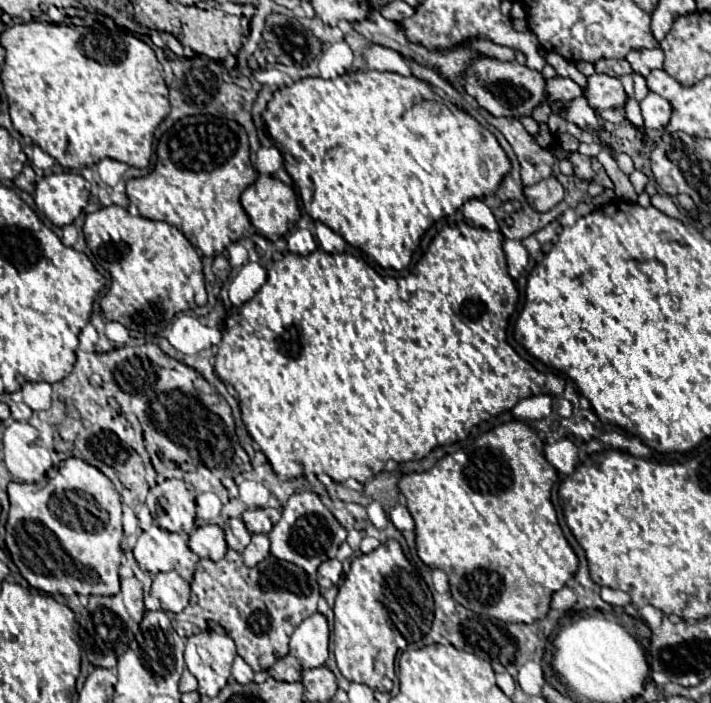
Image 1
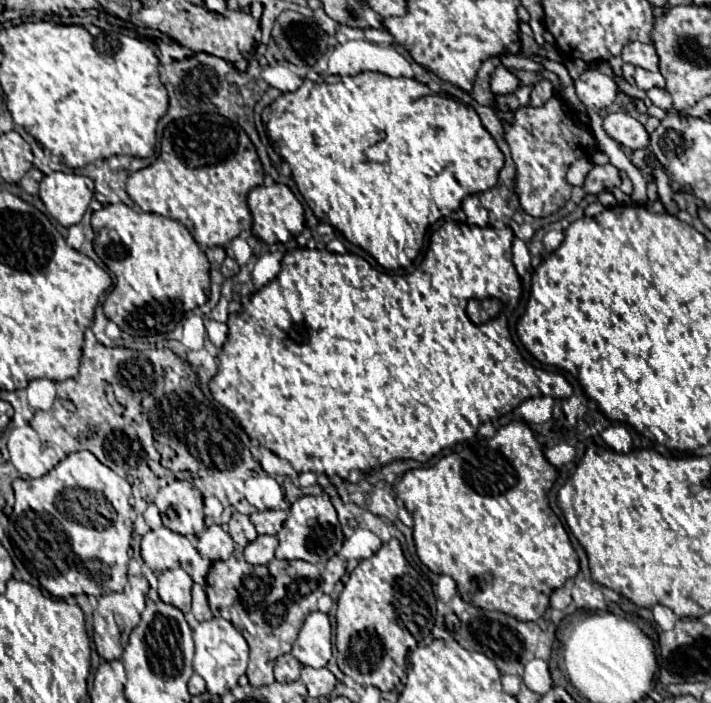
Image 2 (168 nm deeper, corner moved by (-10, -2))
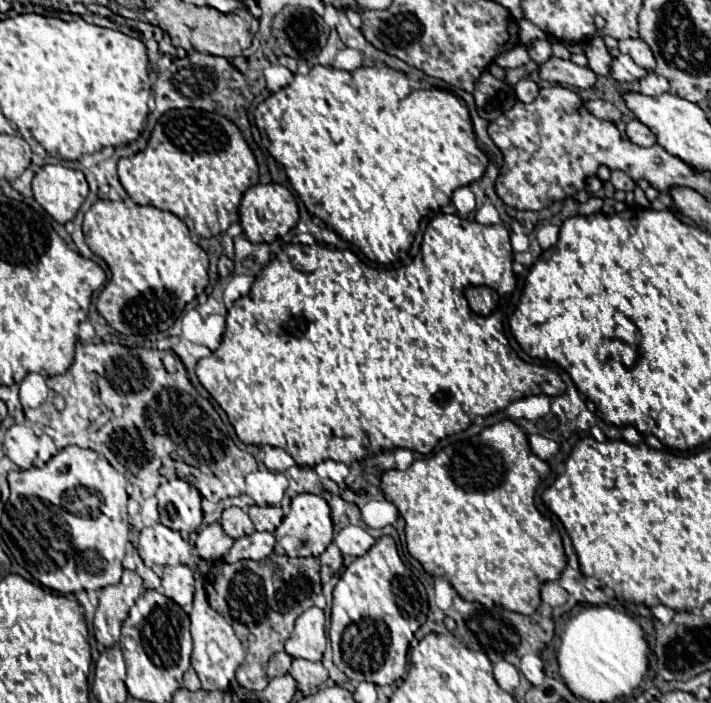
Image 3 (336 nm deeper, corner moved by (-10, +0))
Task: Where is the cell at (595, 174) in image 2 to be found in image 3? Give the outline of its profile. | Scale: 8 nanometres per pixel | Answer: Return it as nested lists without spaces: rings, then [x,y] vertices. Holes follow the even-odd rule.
[[[612,170],[612,174],[610,174],[610,182],[614,184],[616,190],[624,190],[624,192],[634,190],[634,186],[636,186],[634,180],[632,180],[628,174],[620,172],[620,170]]]

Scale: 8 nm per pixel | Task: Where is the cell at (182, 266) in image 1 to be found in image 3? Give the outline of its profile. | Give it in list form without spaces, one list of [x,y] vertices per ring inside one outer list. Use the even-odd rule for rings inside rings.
[[[98,200],[84,216],[84,236],[88,248],[104,258],[112,270],[112,280],[100,292],[96,308],[100,316],[120,334],[152,334],[168,330],[182,314],[184,306],[200,296],[209,284],[208,254],[192,242],[188,226],[172,212],[162,212],[154,206],[129,204],[128,200]]]

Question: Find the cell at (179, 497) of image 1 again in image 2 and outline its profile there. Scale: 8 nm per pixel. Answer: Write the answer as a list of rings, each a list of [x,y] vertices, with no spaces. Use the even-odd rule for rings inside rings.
[[[174,480],[174,484],[168,484],[164,488],[160,488],[158,492],[158,498],[156,498],[156,504],[160,508],[160,516],[162,516],[162,522],[166,528],[170,528],[172,532],[178,532],[178,534],[198,534],[202,528],[204,528],[204,512],[202,512],[202,494],[198,492],[196,486],[188,484],[188,482],[180,482],[180,480]]]

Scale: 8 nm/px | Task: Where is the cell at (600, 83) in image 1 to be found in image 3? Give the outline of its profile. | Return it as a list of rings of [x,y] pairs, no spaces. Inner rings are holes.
[[[554,56],[540,68],[540,76],[548,82],[576,86],[582,90],[596,86],[596,74],[588,66],[576,66],[570,60],[560,60]]]

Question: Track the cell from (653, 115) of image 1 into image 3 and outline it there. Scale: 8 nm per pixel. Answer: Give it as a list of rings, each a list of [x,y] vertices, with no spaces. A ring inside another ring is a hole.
[[[650,72],[644,80],[640,80],[640,92],[646,96],[660,96],[668,92],[668,80],[664,76]]]

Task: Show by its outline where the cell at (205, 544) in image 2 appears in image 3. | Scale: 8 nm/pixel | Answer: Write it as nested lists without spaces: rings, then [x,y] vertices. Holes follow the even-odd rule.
[[[218,522],[204,526],[198,532],[198,538],[196,538],[198,556],[204,558],[204,560],[220,560],[220,558],[224,558],[232,544],[234,544],[234,540],[222,530],[222,526]]]

